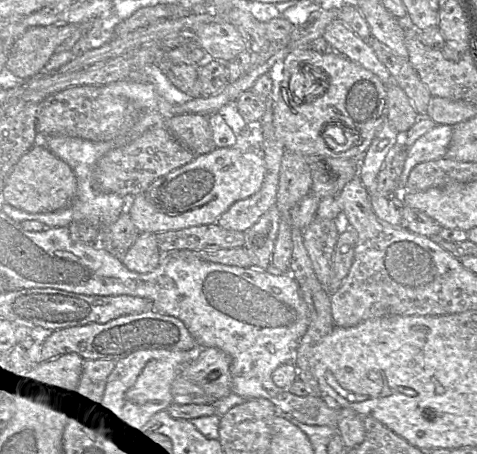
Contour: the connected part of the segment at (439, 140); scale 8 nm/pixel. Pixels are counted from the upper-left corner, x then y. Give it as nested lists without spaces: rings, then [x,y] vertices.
[[[437,124],[412,144],[399,179],[401,193],[406,190],[410,172],[417,164],[445,157],[452,138],[452,130],[452,125]]]

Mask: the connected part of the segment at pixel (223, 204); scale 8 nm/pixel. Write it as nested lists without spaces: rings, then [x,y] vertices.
[[[215,147],[211,152],[195,155],[189,163],[157,178],[145,191],[130,200],[127,211],[140,233],[215,224],[232,204],[254,195],[261,188],[264,176],[265,162],[260,152]]]

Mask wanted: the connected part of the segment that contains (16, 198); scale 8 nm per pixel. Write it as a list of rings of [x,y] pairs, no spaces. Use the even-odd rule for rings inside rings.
[[[34,145],[15,164],[2,189],[7,204],[29,213],[54,212],[70,205],[77,194],[77,180],[70,167],[46,145]]]

